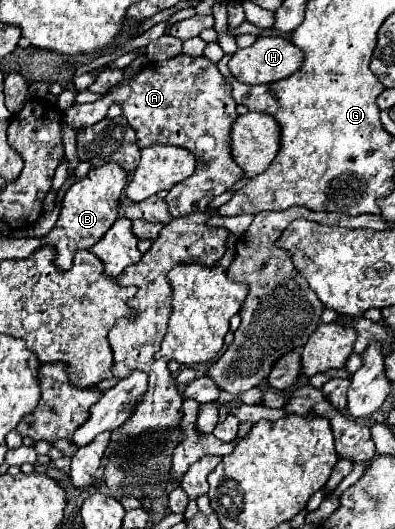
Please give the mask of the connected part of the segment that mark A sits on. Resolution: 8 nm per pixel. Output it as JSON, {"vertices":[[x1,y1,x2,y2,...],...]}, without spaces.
{"vertices":[[181,53,165,61,147,63,133,79,113,87,95,103,73,105,63,111,63,121,75,131,87,129,99,123,113,103,121,105,123,115,135,129,137,145,141,149,153,143,163,143,185,147,197,157,195,173,177,183,165,197,175,219,191,215,195,211,205,211,213,197,225,193,241,179,243,171,237,167,229,151,229,131,233,121,237,119,237,103,231,97,231,87,225,83,217,65,207,57,189,57]]}

